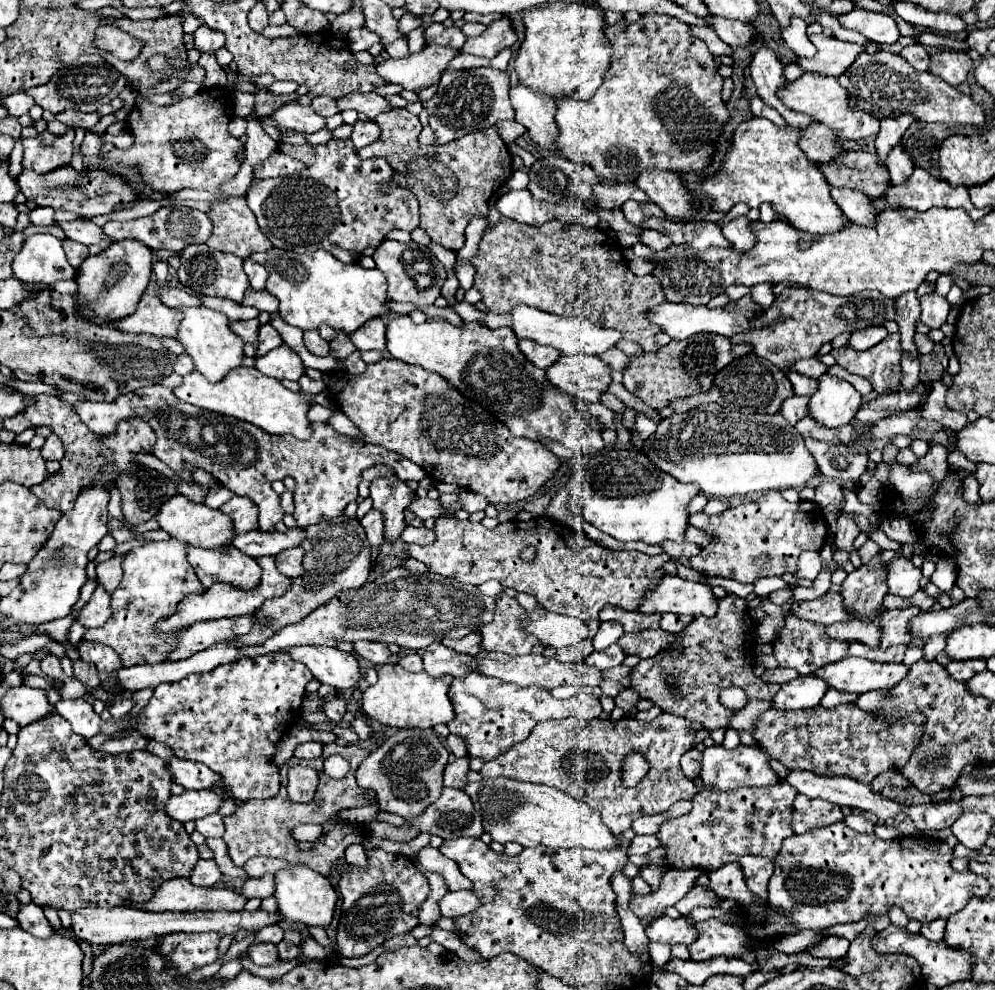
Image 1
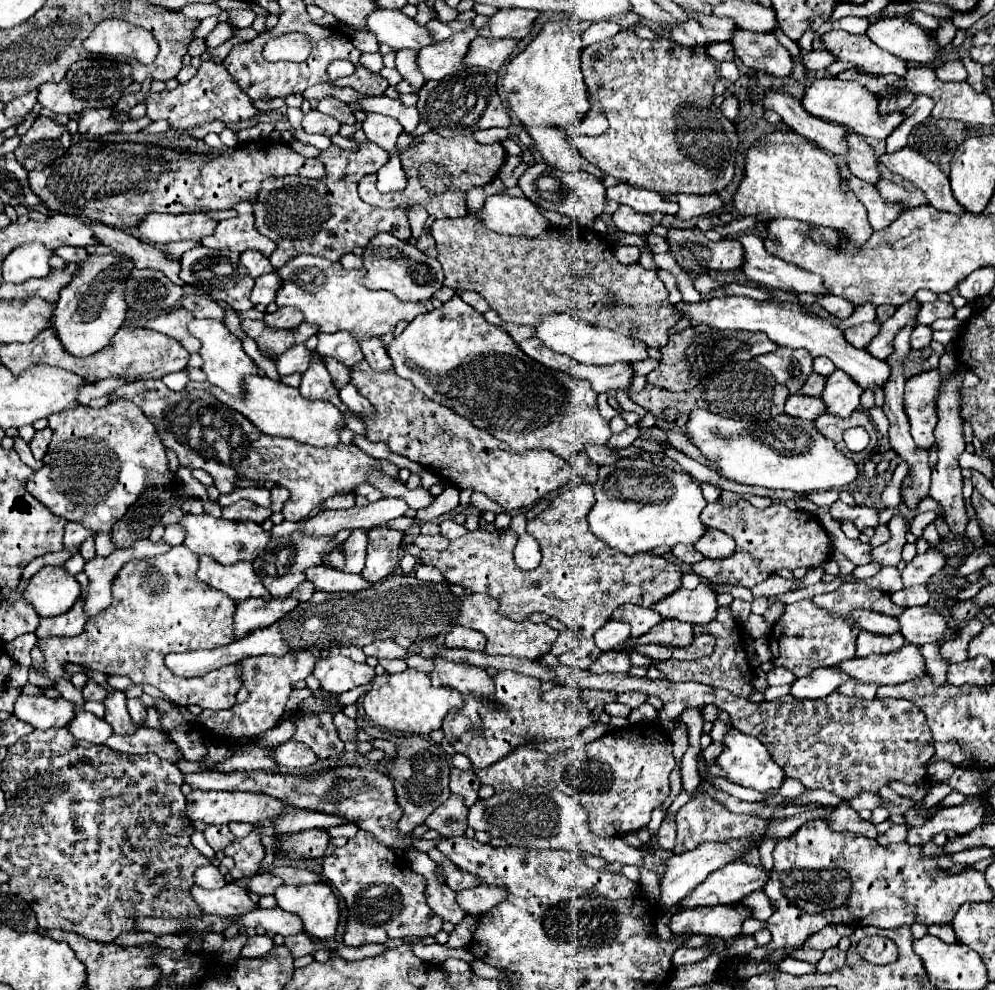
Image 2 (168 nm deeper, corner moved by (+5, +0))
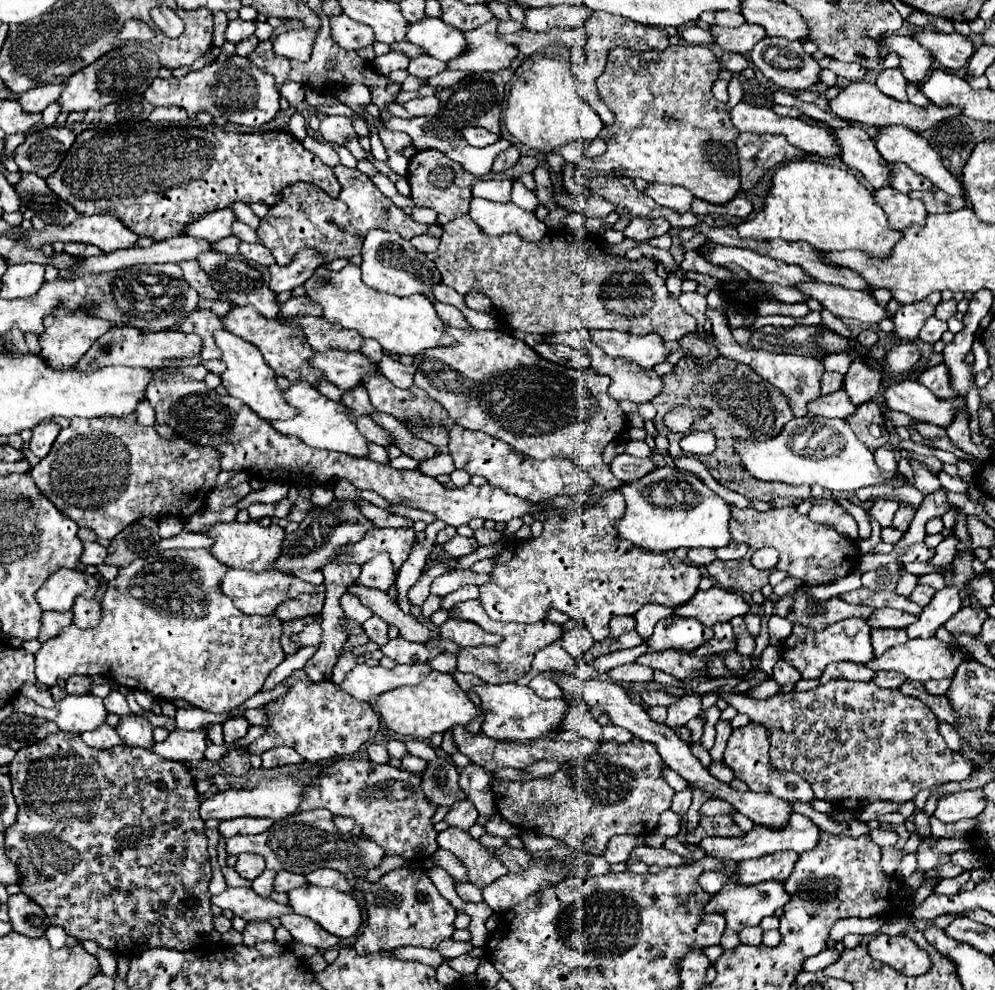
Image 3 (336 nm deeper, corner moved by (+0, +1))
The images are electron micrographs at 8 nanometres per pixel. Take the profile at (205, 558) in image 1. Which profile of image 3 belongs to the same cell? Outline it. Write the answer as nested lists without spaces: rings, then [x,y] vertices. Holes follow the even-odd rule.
[[[231,568],[227,570],[221,582],[221,588],[243,614],[265,614],[265,616],[275,614],[279,604],[285,604],[287,600],[293,600],[303,592],[323,592],[325,590],[323,586],[307,584],[285,572],[245,572],[245,570],[231,570]]]

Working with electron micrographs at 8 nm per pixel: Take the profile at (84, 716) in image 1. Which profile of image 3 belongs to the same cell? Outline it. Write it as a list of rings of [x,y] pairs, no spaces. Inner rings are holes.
[[[103,724],[101,728],[93,730],[93,732],[83,732],[81,738],[85,740],[85,744],[89,744],[91,748],[99,748],[99,750],[109,750],[113,746],[121,746],[121,738],[115,732],[115,728],[111,728],[109,724]]]

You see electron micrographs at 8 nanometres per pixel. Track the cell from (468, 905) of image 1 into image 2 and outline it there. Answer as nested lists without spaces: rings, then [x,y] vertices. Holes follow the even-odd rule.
[[[478,885],[474,889],[466,889],[466,891],[458,891],[456,893],[456,903],[460,905],[462,911],[466,911],[468,915],[482,915],[488,909],[492,909],[494,905],[498,905],[506,895],[506,889],[498,889],[498,887],[486,887],[486,885]]]

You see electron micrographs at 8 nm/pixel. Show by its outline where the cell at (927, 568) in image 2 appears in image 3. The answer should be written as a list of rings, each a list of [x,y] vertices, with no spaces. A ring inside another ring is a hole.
[[[949,534],[939,546],[937,546],[937,554],[935,554],[935,558],[931,560],[931,564],[935,564],[935,566],[947,566],[949,562],[953,562],[953,558],[959,554],[959,540],[953,536],[953,534]]]

